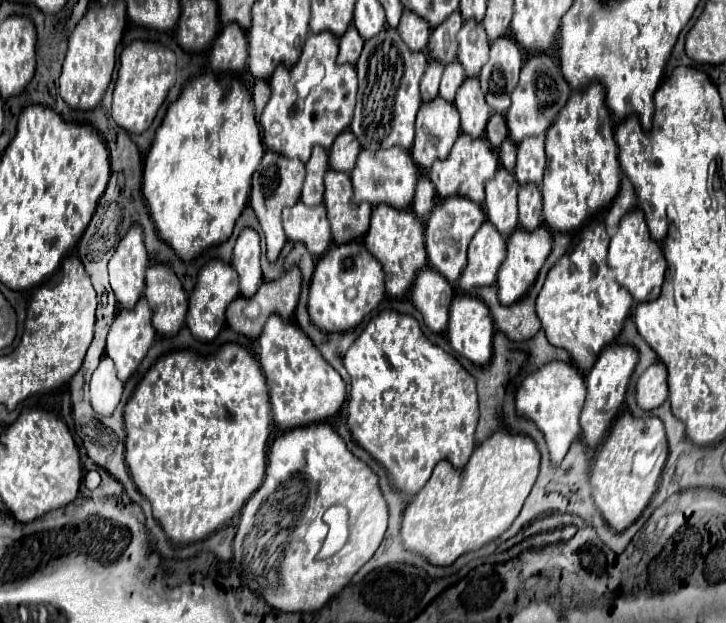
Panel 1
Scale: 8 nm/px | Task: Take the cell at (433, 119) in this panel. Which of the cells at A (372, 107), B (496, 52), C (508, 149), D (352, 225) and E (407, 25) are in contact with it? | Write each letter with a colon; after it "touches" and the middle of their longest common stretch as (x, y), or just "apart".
A: touches (414, 125)
B: apart
C: apart
D: apart
E: apart

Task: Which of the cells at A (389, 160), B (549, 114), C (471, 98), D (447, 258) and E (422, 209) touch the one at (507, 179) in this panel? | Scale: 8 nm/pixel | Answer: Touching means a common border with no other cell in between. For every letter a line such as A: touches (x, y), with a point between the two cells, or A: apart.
A: apart
B: apart
C: apart
D: touches (484, 212)
E: apart

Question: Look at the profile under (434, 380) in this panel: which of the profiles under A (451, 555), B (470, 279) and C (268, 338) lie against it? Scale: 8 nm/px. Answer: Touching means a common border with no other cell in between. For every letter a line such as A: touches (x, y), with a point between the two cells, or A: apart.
A: touches (450, 463)
B: apart
C: touches (348, 392)

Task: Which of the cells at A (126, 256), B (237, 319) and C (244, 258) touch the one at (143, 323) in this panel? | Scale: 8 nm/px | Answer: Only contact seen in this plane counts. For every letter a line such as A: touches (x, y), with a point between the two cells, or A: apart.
A: touches (133, 305)
B: apart
C: apart

